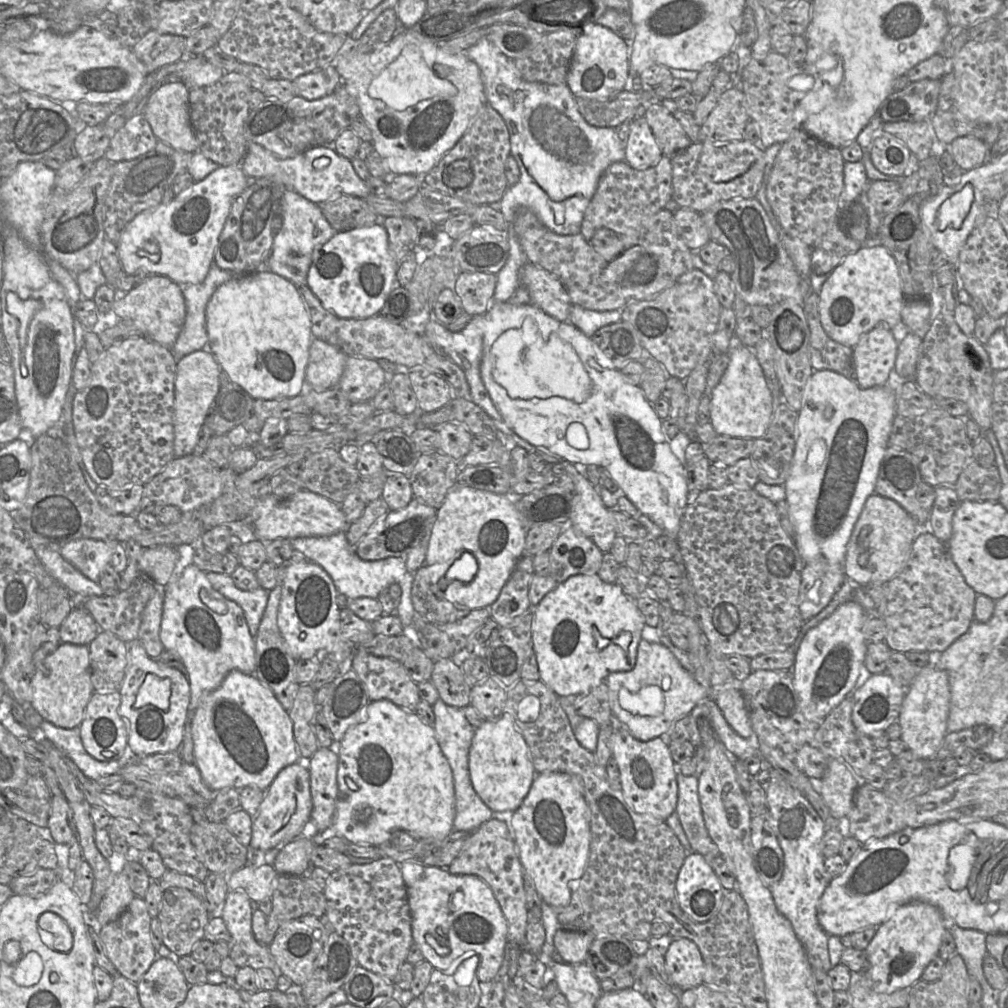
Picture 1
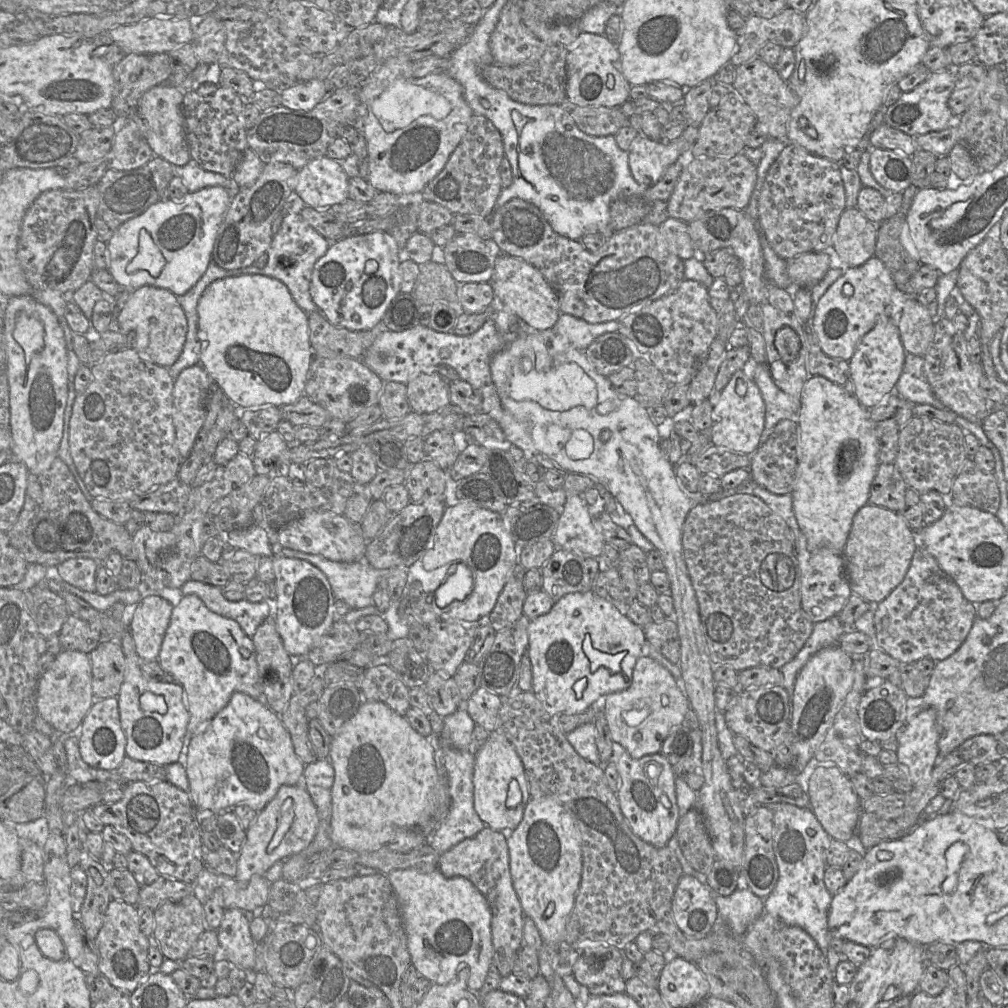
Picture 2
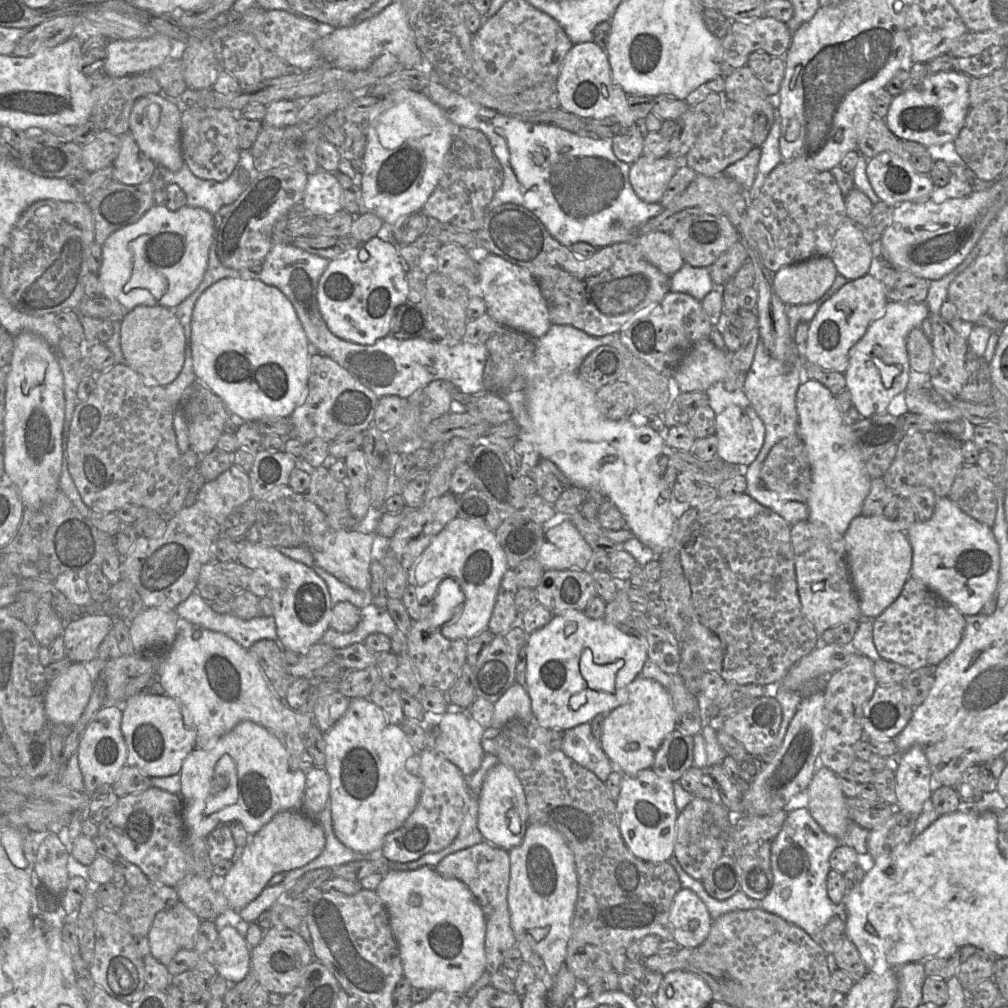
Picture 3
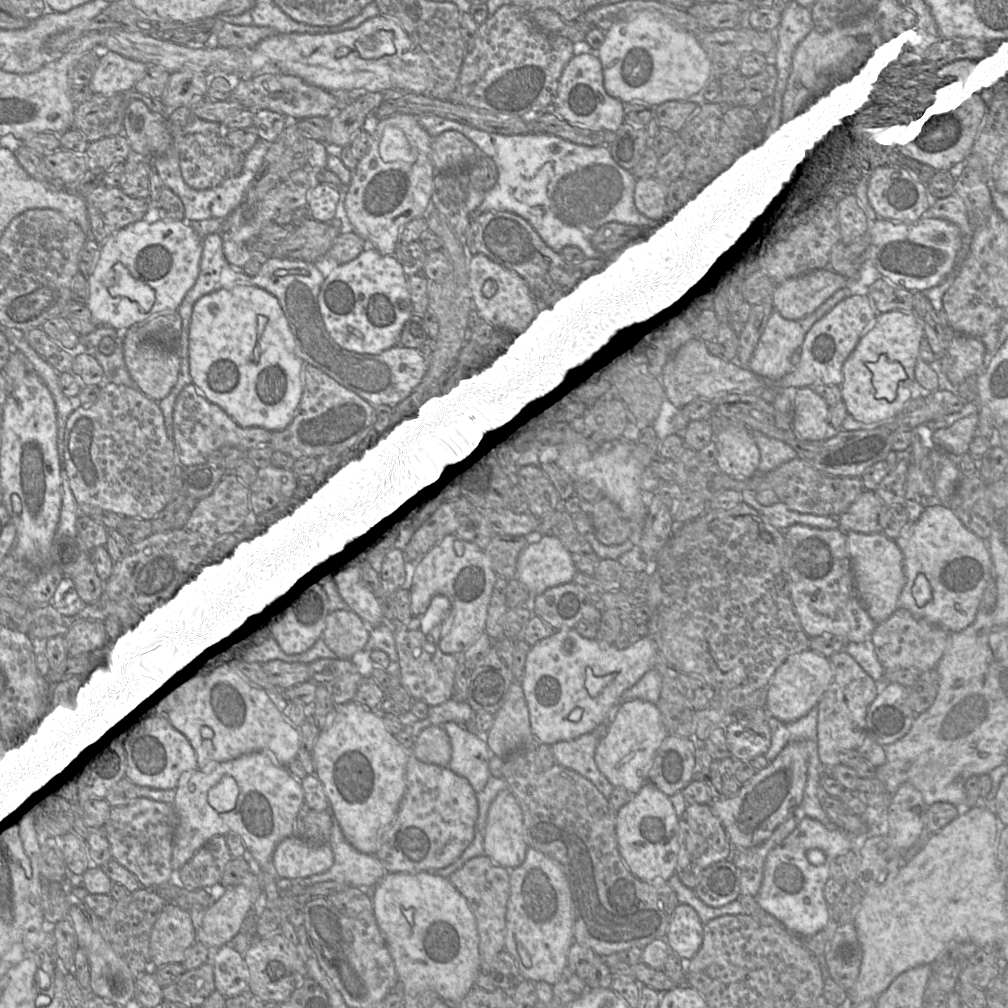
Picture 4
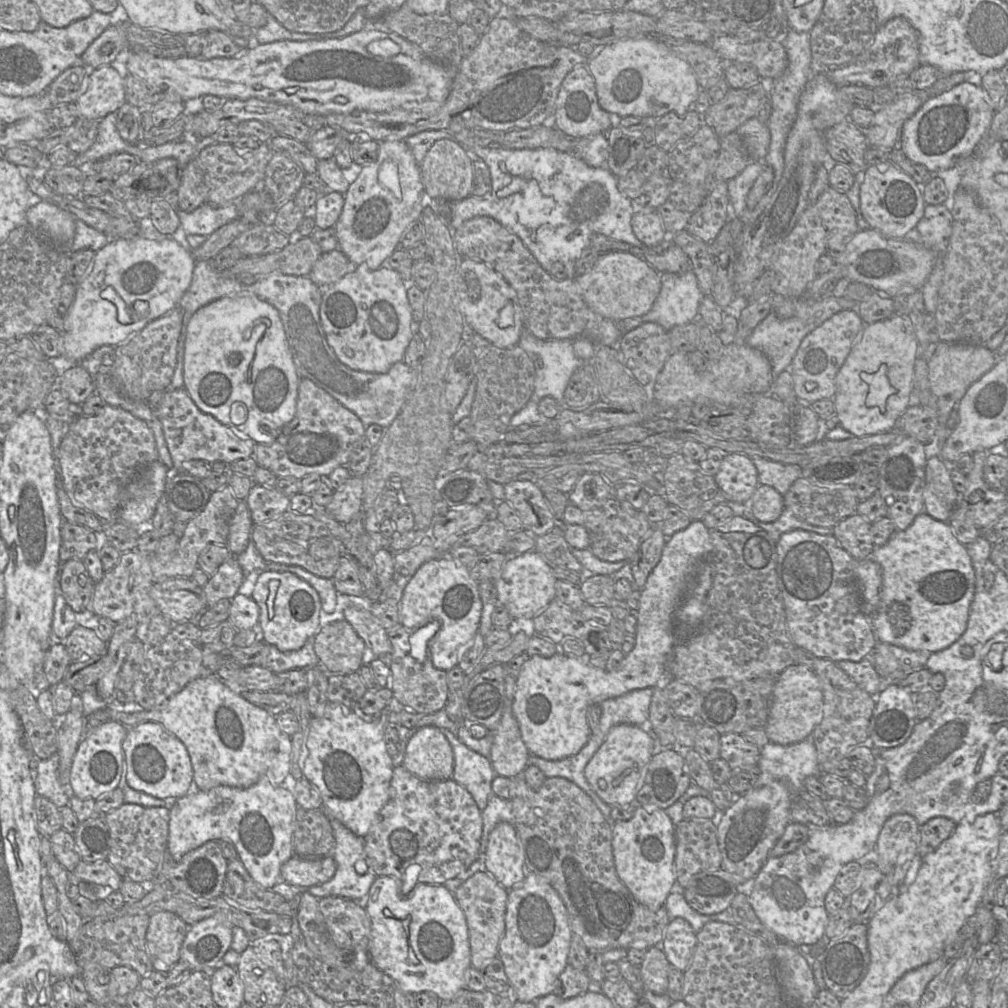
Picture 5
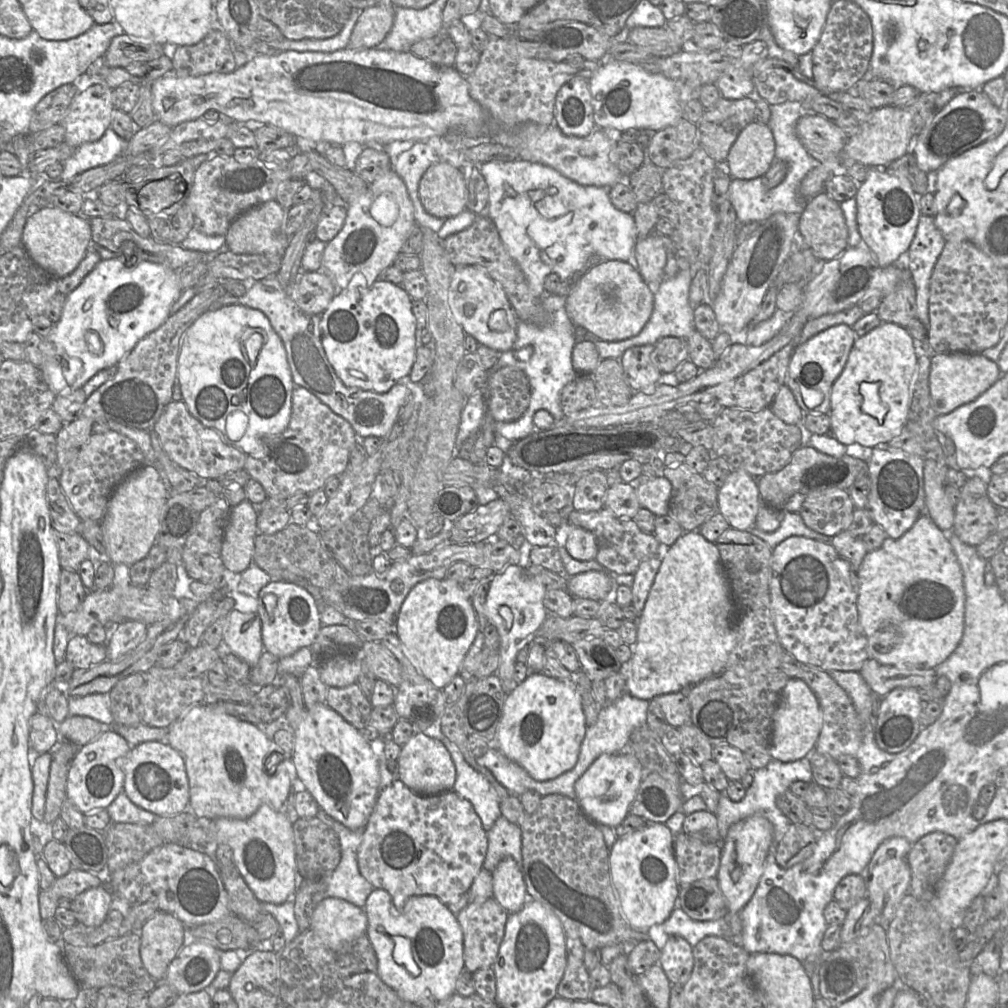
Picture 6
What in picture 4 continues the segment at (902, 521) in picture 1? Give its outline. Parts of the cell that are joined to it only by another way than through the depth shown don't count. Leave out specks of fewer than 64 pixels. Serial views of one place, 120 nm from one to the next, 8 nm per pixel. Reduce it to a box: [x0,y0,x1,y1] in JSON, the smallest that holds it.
[845,533,905,624]

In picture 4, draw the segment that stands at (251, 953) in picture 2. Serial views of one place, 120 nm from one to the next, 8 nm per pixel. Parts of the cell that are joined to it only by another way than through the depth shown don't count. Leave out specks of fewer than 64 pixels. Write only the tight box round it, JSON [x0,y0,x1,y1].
[213,944,249,999]

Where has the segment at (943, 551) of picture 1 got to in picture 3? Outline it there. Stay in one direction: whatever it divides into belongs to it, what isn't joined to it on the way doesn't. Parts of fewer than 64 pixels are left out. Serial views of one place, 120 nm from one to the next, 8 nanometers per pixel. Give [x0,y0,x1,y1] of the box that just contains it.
[873,577,966,670]

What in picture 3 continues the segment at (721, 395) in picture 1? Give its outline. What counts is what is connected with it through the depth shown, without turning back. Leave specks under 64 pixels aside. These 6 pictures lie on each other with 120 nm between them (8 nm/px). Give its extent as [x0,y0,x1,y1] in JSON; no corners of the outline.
[716,405,765,466]

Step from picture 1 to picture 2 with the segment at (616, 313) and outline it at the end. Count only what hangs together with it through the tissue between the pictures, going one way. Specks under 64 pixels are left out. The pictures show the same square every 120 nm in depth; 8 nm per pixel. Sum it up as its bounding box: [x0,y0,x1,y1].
[553,314,618,351]

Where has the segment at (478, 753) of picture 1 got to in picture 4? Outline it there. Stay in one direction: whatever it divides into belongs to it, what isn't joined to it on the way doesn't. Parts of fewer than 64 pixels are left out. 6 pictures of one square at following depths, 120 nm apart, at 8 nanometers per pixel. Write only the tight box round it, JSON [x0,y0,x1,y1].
[484,789,526,870]

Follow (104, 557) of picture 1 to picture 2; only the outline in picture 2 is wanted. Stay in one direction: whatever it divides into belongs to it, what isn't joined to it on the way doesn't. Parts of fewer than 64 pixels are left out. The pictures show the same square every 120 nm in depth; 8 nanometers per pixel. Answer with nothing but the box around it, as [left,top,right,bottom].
[45,558,100,592]

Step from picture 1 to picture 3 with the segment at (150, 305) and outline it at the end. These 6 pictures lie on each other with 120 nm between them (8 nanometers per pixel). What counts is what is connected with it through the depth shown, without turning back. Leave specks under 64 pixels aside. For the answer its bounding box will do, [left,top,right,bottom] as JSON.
[120,305,185,387]

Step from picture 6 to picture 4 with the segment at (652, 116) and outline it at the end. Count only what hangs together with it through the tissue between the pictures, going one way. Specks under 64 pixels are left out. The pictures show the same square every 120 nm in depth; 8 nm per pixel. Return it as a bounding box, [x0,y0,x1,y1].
[593,9,712,108]

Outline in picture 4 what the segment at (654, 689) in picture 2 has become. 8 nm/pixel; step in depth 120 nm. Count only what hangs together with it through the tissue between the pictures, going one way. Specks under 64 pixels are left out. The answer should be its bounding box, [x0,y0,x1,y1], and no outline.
[595,699,668,794]

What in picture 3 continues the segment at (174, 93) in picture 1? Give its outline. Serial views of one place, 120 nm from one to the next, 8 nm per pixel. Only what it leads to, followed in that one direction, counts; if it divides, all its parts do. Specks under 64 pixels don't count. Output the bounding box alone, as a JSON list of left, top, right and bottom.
[129,94,185,171]

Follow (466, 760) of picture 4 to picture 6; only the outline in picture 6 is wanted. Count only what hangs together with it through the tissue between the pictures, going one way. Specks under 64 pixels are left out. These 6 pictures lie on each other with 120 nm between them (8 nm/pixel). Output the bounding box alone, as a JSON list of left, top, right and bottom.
[441,736,501,832]

